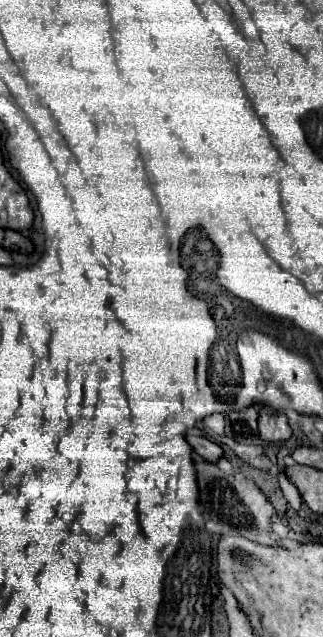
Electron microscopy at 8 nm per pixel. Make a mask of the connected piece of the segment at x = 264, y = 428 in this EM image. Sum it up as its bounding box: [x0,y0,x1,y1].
[258,413,292,443]

